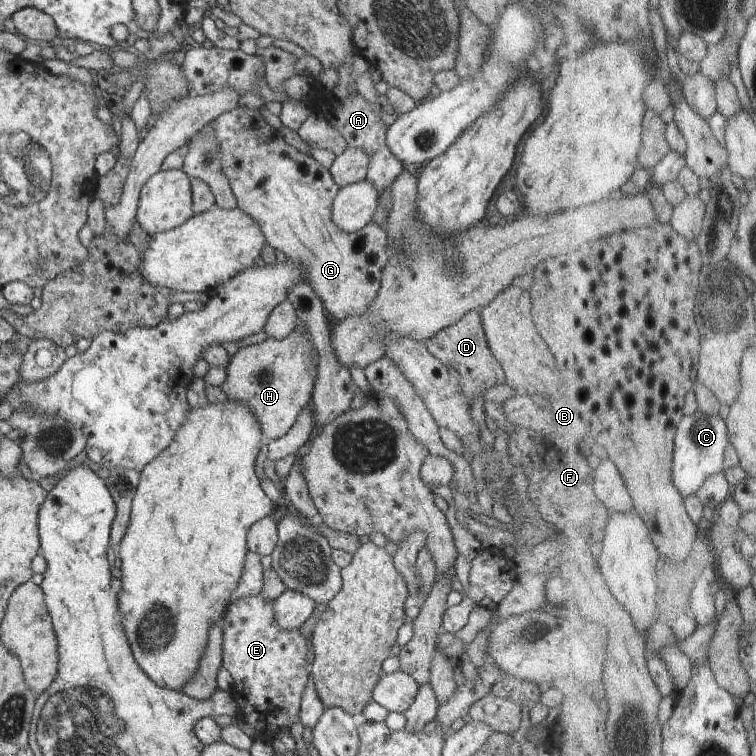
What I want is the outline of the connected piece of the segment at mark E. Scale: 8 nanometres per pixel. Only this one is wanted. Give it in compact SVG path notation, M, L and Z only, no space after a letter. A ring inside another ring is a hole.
M262 592L242 597L241 599L234 599L228 604L226 614L223 618L223 645L222 645L222 654L223 654L223 666L228 669L228 672L232 675L232 680L234 683L232 685L231 694L233 695L233 700L239 708L240 712L246 712L246 722L250 725L254 731L256 731L256 738L261 737L266 740L270 740L273 737L276 737L277 731L289 731L292 724L296 724L299 720L299 714L301 712L301 700L304 694L305 689L307 688L307 682L310 678L311 666L308 663L308 652L310 652L308 646L308 638L306 635L302 634L300 629L283 629L275 617L275 606L274 601L267 599L262 596Z

